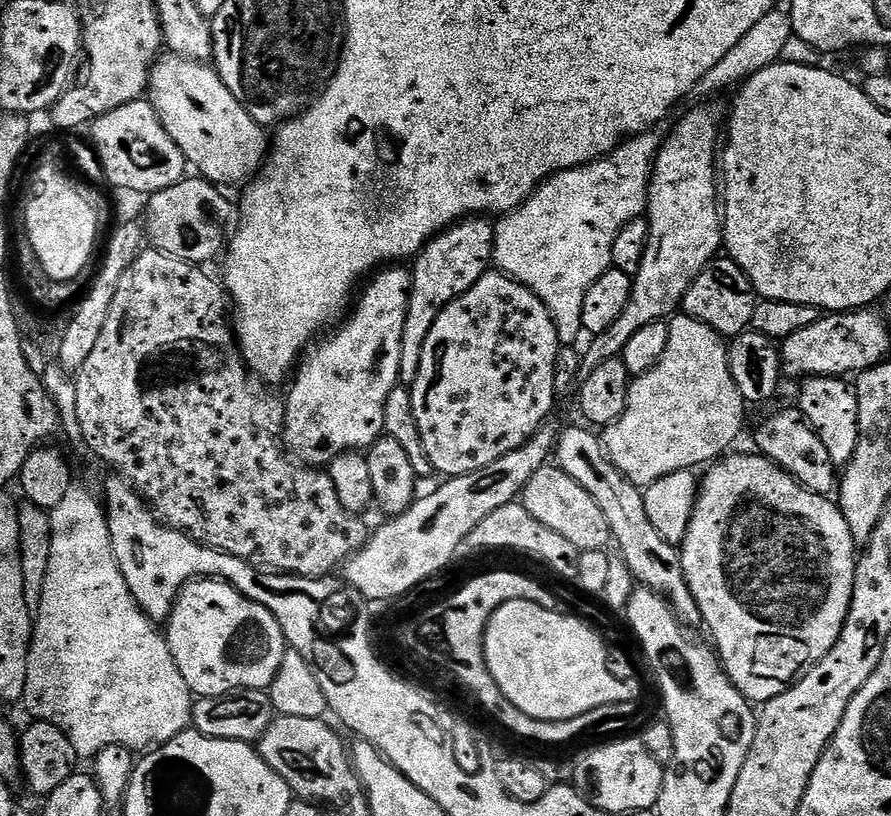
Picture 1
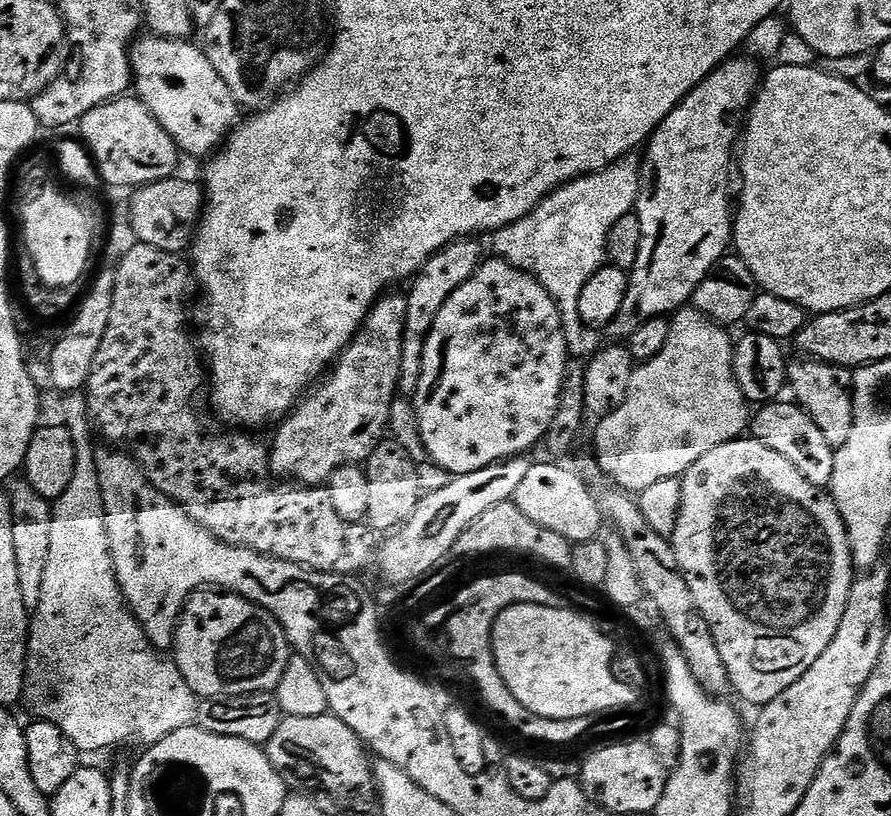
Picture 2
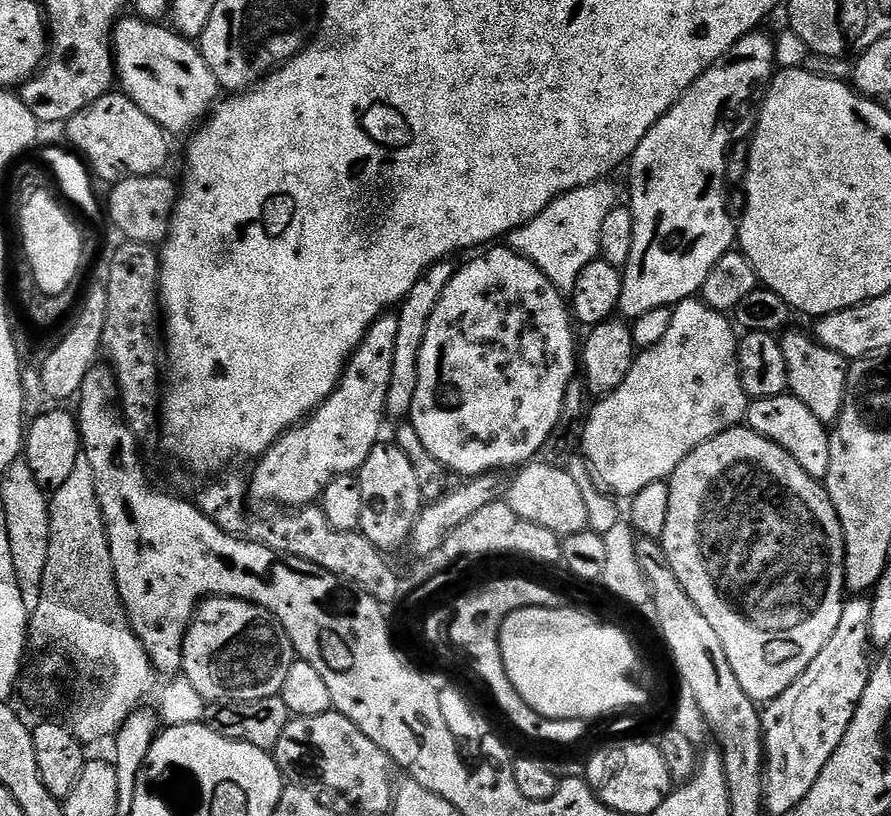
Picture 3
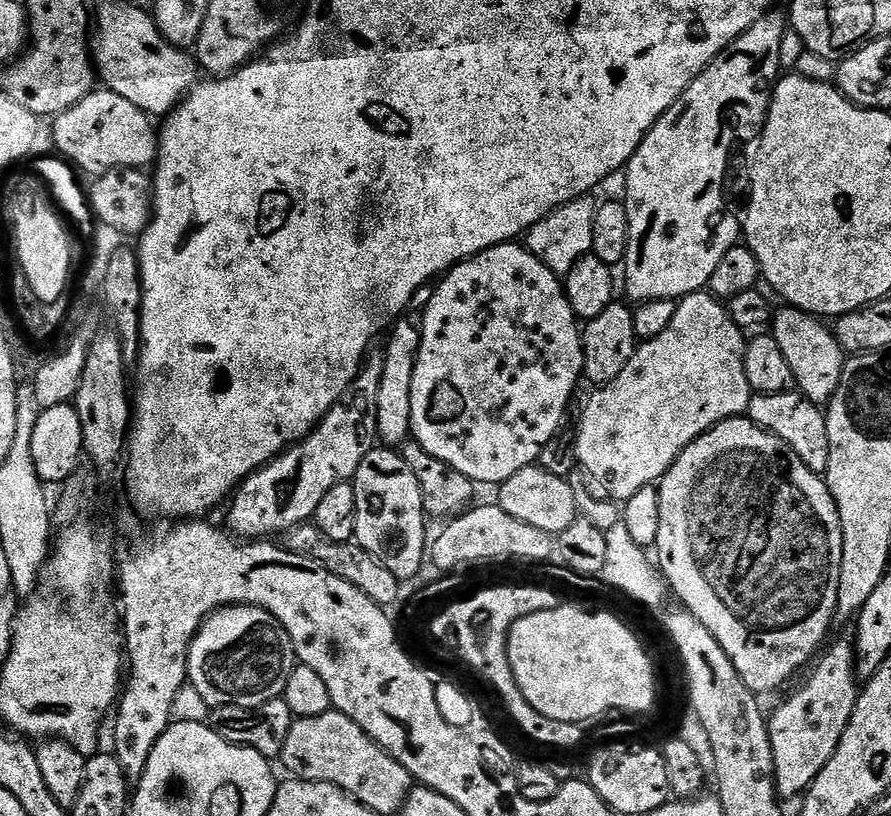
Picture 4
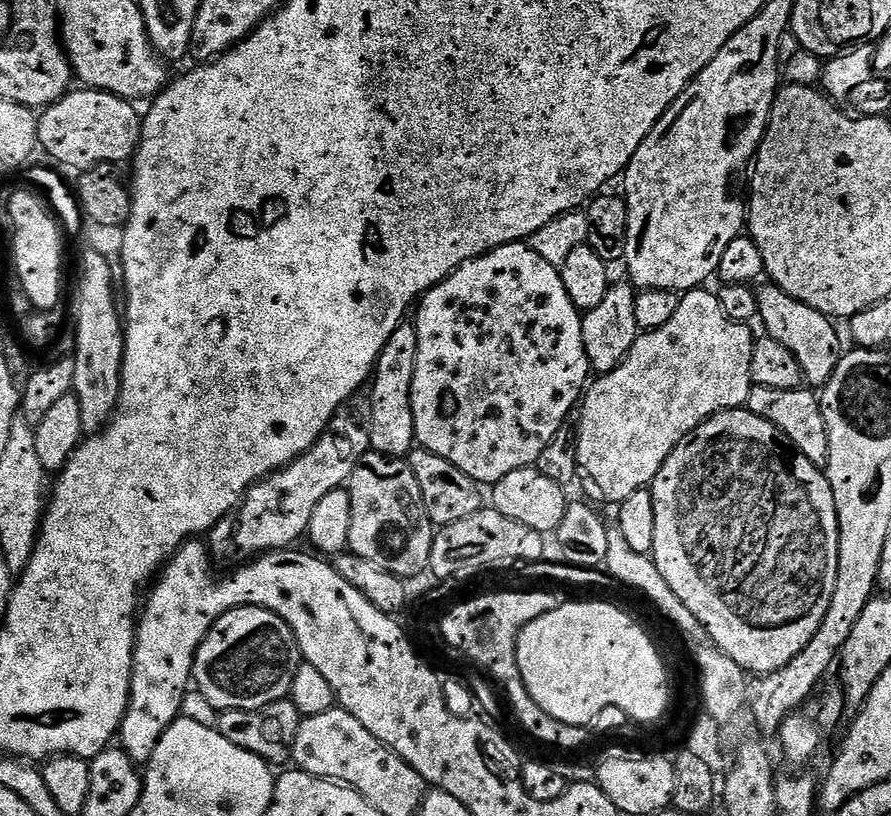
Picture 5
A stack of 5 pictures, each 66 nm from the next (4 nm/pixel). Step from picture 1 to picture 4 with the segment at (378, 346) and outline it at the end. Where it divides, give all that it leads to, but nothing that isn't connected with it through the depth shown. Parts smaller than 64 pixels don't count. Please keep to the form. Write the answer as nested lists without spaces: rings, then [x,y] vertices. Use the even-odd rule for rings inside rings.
[[[369,355],[356,376],[356,381],[344,393],[340,403],[335,404],[324,415],[305,440],[293,444],[291,448],[281,452],[275,460],[270,461],[266,467],[259,468],[241,482],[227,505],[229,508],[226,528],[233,537],[244,542],[260,542],[265,538],[276,538],[279,532],[287,534],[293,528],[300,524],[307,524],[315,517],[318,502],[322,502],[322,498],[326,498],[326,493],[334,485],[351,481],[352,477],[356,475],[358,466],[362,466],[362,458],[366,458],[366,454],[370,454],[370,450],[377,447],[378,444],[376,435],[378,390],[382,387],[383,366],[383,355]]]

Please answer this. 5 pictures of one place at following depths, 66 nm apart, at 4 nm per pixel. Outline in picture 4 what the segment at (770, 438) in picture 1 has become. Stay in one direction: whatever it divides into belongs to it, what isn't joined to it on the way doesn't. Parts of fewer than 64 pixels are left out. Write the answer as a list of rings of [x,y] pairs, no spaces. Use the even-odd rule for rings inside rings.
[[[799,391],[779,392],[778,394],[755,393],[748,403],[746,413],[749,420],[765,428],[770,434],[782,438],[810,470],[821,474],[827,473],[830,466],[830,434],[826,430],[827,415],[822,411],[821,405],[810,402],[800,395]]]

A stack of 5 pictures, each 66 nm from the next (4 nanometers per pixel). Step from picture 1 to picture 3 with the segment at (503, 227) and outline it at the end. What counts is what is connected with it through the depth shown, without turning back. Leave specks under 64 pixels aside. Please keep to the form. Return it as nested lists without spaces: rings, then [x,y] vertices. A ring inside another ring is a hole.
[[[597,182],[559,196],[546,206],[546,210],[542,210],[542,214],[511,233],[506,240],[507,247],[533,260],[557,288],[571,290],[578,282],[578,274],[582,274],[585,266],[600,256],[602,222],[610,207],[604,186]]]

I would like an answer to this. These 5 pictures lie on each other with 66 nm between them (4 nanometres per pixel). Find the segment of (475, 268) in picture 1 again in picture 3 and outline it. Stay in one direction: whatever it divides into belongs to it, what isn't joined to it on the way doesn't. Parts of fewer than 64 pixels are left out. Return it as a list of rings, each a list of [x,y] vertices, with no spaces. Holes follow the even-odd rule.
[[[451,259],[439,260],[432,264],[418,282],[414,282],[414,290],[399,305],[396,321],[398,322],[398,339],[394,341],[394,371],[390,373],[390,390],[386,394],[386,412],[396,422],[411,417],[414,406],[414,390],[418,390],[418,358],[422,350],[422,342],[426,338],[426,330],[430,318],[434,314],[434,306],[438,298],[442,298],[442,290],[450,286],[450,278],[454,278],[457,265]]]

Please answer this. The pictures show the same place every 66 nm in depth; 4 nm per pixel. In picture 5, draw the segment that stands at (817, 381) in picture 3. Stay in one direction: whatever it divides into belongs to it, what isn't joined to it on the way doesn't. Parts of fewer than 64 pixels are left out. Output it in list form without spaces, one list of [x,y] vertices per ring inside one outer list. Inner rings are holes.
[[[771,282],[761,283],[755,293],[758,320],[759,323],[764,323],[763,331],[770,338],[774,338],[774,342],[782,342],[782,346],[786,346],[786,350],[790,350],[790,354],[798,358],[805,385],[816,390],[823,389],[834,370],[838,370],[840,357],[846,351],[846,345],[840,341],[839,330],[832,325],[835,323],[818,310],[814,310],[814,306],[806,306],[806,302],[790,298],[786,290]]]

